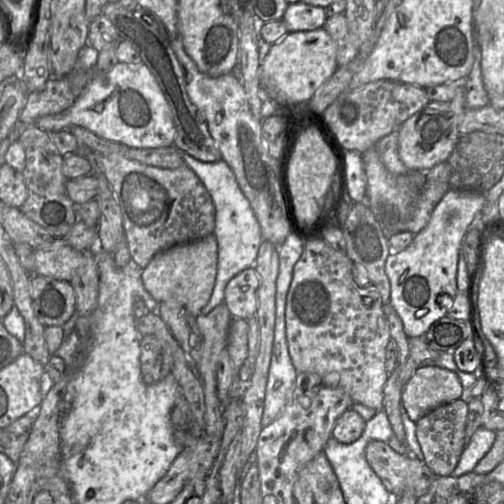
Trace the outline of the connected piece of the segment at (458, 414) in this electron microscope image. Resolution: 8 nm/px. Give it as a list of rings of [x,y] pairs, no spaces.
[[[461,398],[429,411],[416,424],[416,437],[424,455],[424,463],[436,476],[450,476],[466,446],[465,428],[468,403]]]

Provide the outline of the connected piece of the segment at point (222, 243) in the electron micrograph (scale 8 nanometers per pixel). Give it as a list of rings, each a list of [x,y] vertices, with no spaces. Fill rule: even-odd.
[[[184,151],[181,153],[185,164],[190,167],[204,184],[215,206],[213,235],[218,243],[218,267],[211,297],[200,311],[200,314],[206,315],[213,308],[224,302],[227,283],[241,271],[254,267],[263,237],[255,213],[248,199],[241,191],[236,177],[228,164],[224,160],[203,162]]]

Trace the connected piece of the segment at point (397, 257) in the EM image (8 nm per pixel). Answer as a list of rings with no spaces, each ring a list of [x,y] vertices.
[[[449,189],[435,205],[427,225],[414,235],[412,243],[397,253],[389,254],[385,262],[385,272],[390,282],[390,304],[400,316],[404,331],[409,338],[424,335],[430,326],[444,317],[457,294],[457,268],[461,246],[465,234],[476,215],[486,203],[486,194]]]

